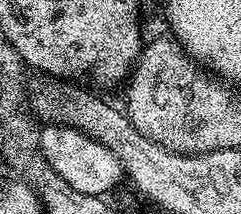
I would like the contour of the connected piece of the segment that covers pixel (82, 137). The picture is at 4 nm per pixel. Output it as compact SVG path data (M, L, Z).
M50 122L38 133L38 146L42 156L72 186L72 190L80 190L80 194L92 194L105 197L121 180L124 180L122 163L108 146L104 146L96 138L84 134L79 128L68 128L62 122Z

